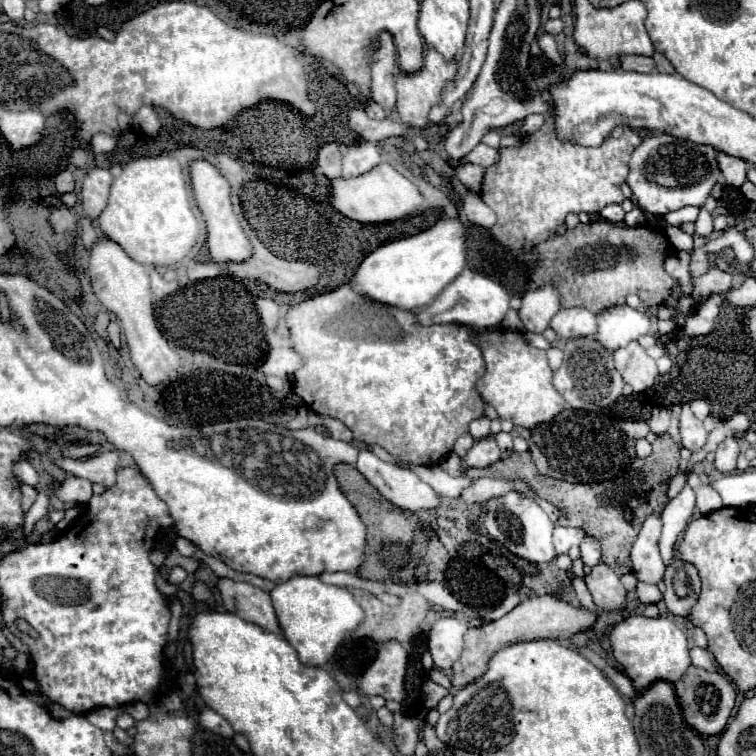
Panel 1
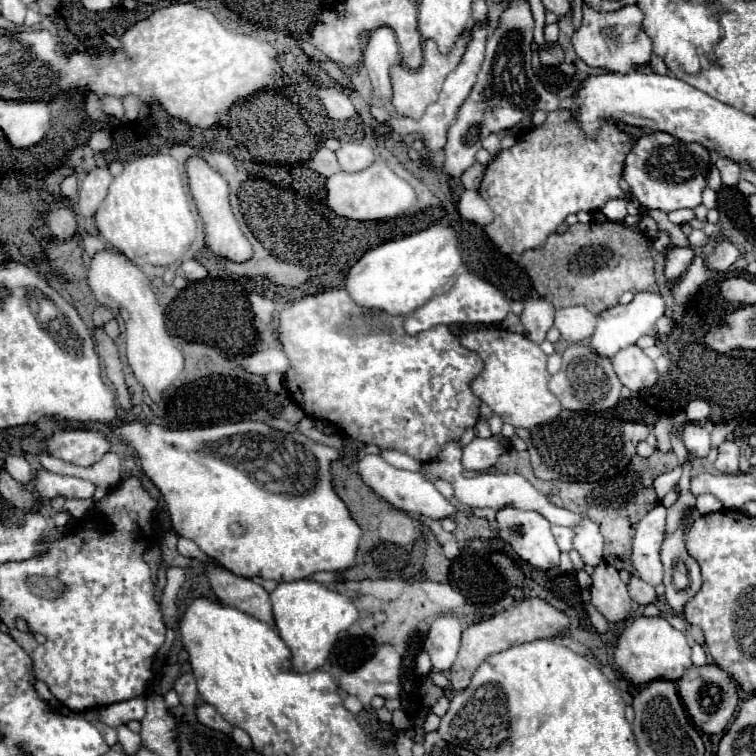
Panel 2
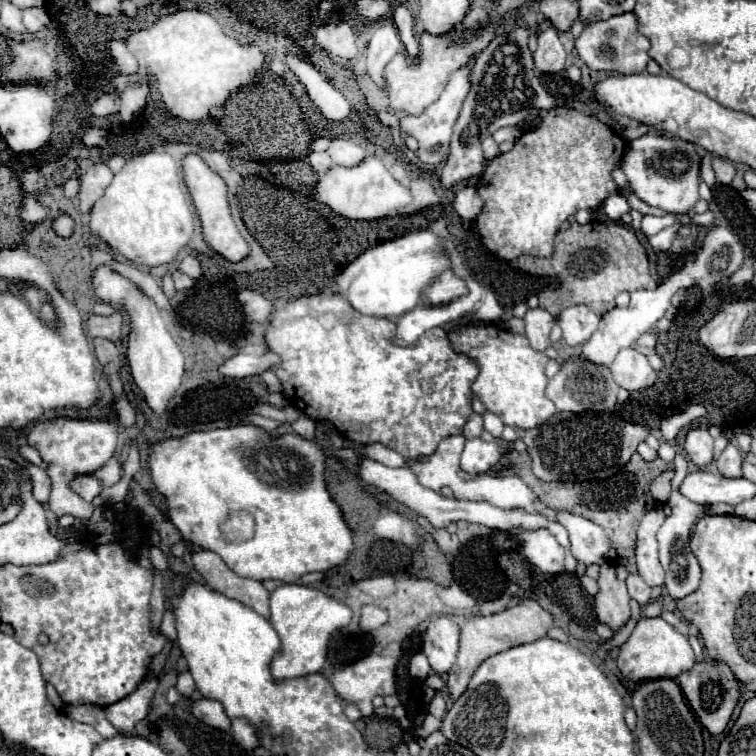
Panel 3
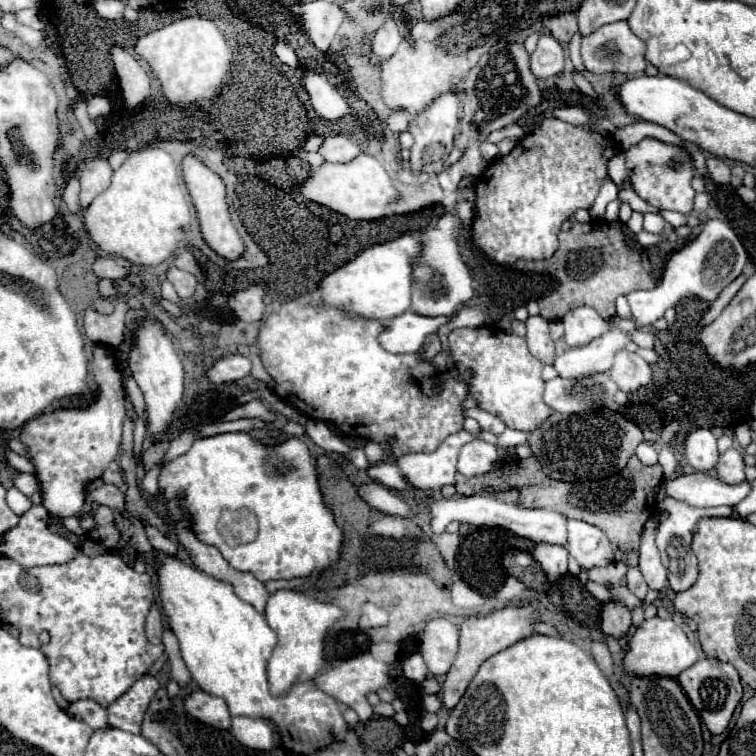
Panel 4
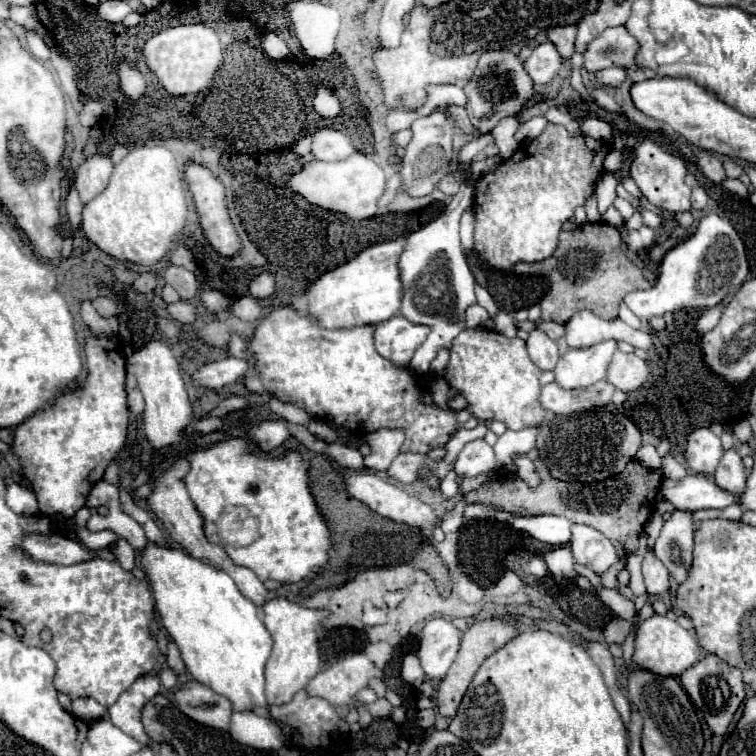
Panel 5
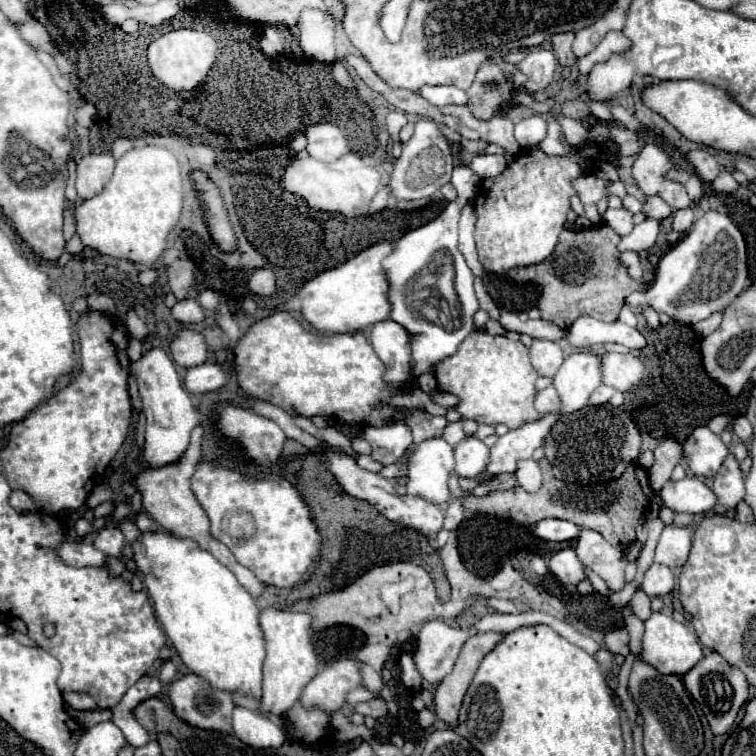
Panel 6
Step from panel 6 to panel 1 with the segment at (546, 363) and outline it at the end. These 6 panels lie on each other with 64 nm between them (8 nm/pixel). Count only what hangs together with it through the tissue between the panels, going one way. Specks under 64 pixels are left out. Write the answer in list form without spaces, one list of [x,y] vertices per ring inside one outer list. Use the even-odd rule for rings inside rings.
[[[544,284],[524,292],[520,306],[520,320],[530,332],[544,332],[556,312],[562,310],[562,296],[554,284]]]

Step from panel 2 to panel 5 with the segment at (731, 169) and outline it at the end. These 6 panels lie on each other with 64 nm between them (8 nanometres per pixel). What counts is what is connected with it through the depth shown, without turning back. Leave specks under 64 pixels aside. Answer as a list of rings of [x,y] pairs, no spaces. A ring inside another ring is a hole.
[[[698,152],[698,168],[702,170],[702,174],[706,178],[710,178],[716,184],[726,180],[726,172],[724,172],[722,160],[718,156],[714,156],[712,152]]]

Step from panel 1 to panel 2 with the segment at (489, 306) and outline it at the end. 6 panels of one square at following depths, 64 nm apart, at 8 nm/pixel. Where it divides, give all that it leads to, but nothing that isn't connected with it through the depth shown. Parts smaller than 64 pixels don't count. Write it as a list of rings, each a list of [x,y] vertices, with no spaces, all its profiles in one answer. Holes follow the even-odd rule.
[[[464,272],[460,276],[456,276],[456,282],[452,282],[452,286],[434,296],[428,304],[420,306],[412,316],[406,318],[404,322],[404,328],[408,334],[416,334],[416,332],[422,332],[422,330],[428,330],[432,326],[438,326],[438,324],[484,324],[484,326],[490,326],[490,324],[498,324],[506,318],[510,310],[510,304],[506,300],[506,296],[490,282],[470,274],[470,272]]]

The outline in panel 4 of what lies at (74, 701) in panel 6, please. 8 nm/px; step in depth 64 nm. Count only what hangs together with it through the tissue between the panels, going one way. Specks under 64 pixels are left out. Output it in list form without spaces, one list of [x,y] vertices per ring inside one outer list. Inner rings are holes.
[[[78,700],[72,702],[66,710],[72,718],[86,722],[94,730],[104,730],[108,728],[108,718],[106,718],[106,708],[96,704],[94,700]]]

